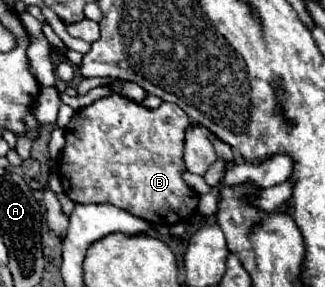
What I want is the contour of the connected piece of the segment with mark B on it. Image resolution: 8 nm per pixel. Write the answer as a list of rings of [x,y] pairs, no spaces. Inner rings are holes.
[[[109,95],[93,105],[75,113],[65,127],[65,151],[59,157],[59,179],[67,197],[75,203],[111,203],[123,211],[143,217],[155,225],[187,223],[197,213],[199,195],[187,187],[181,173],[183,167],[183,143],[189,117],[171,103],[161,103],[157,109],[145,109],[143,105],[125,99],[123,95]]]

